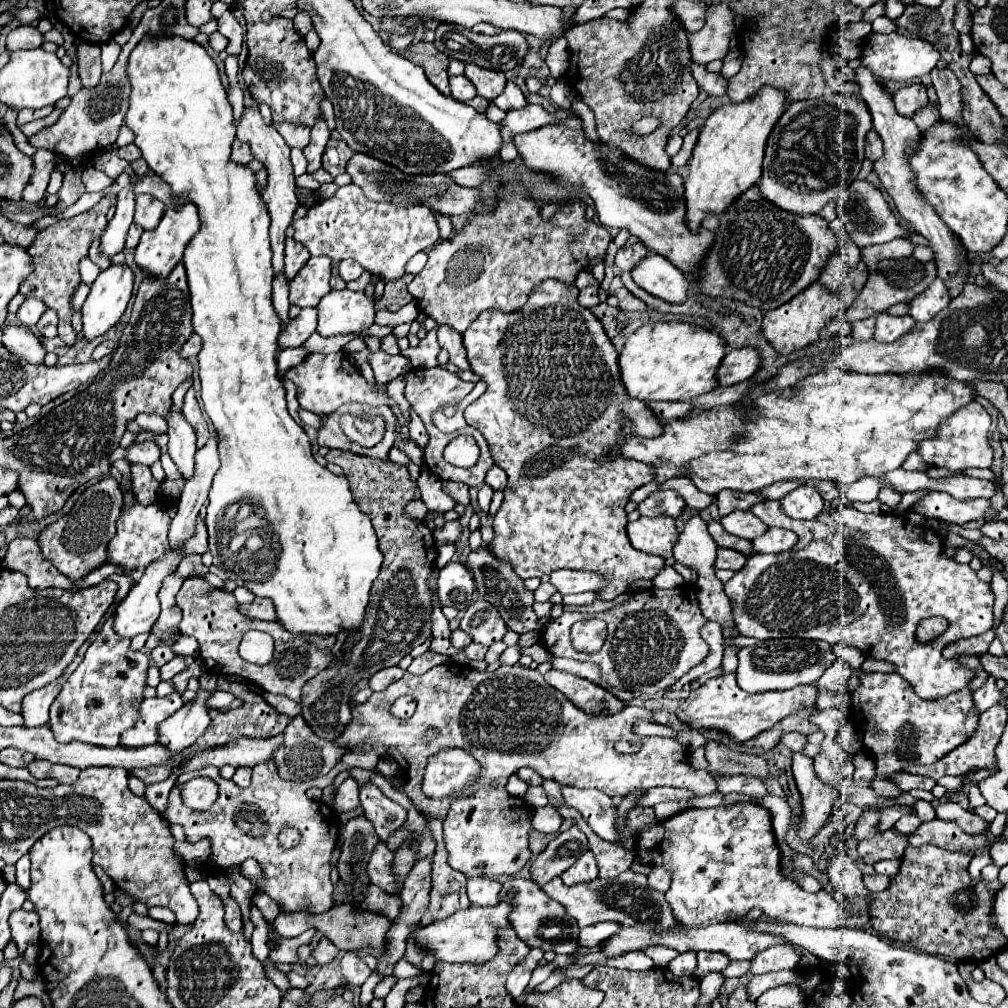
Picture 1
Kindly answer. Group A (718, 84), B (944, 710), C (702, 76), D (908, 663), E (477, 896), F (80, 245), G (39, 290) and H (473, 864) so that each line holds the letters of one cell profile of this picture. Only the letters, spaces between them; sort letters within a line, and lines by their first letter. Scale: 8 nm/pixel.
A C
B
D
E
F G
H

